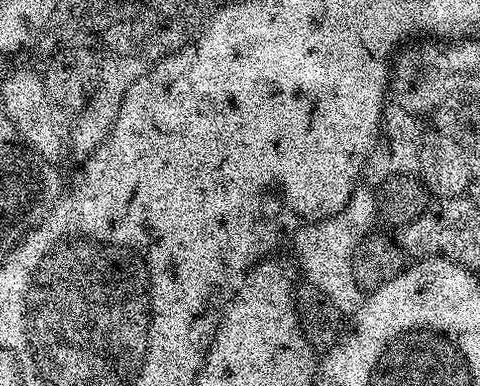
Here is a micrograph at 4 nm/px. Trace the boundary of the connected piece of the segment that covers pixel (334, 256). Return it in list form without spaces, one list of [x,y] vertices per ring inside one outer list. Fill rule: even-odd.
[[[356,187],[349,203],[329,219],[309,223],[293,235],[297,269],[305,276],[306,284],[317,287],[328,296],[344,314],[354,314],[365,300],[364,290],[360,289],[353,275],[353,255],[357,247],[376,228],[379,208],[375,202],[376,190],[371,187]],[[375,225],[375,226],[374,226]],[[299,260],[299,261],[298,261]]]

